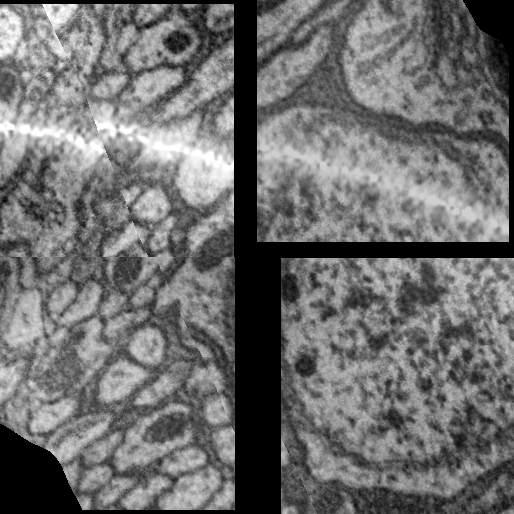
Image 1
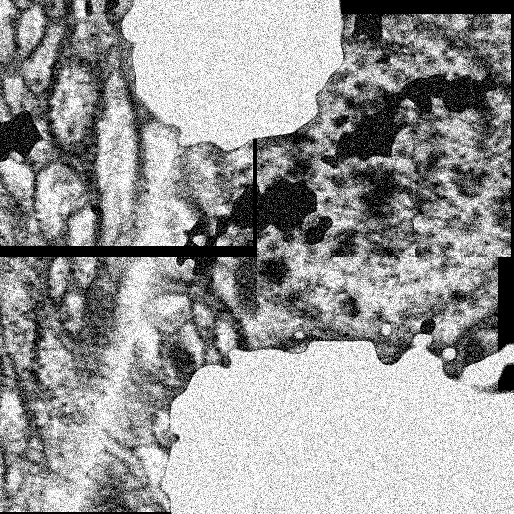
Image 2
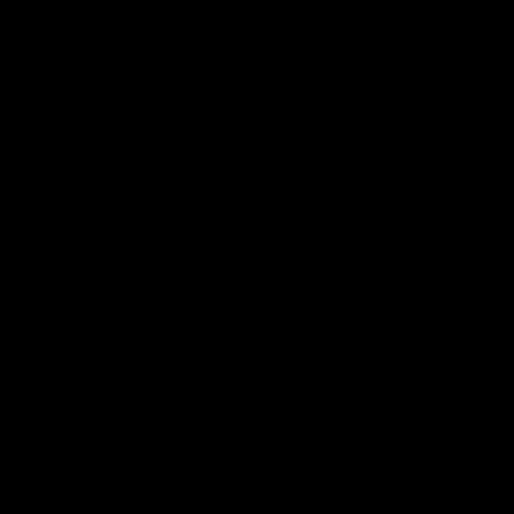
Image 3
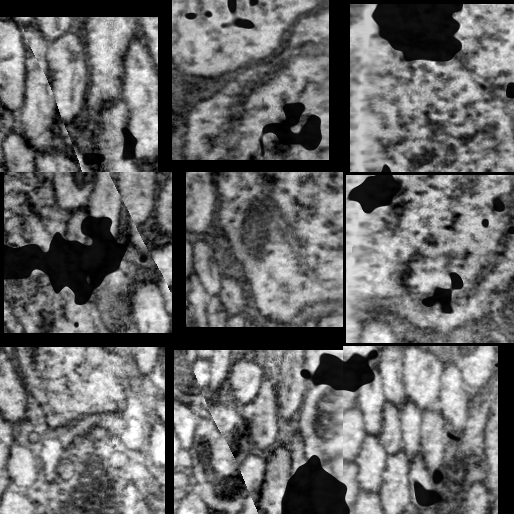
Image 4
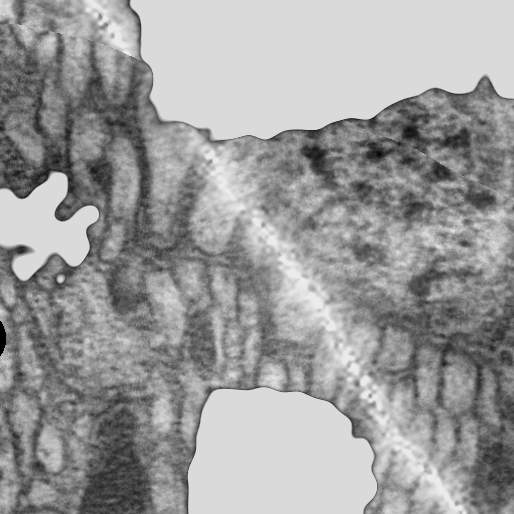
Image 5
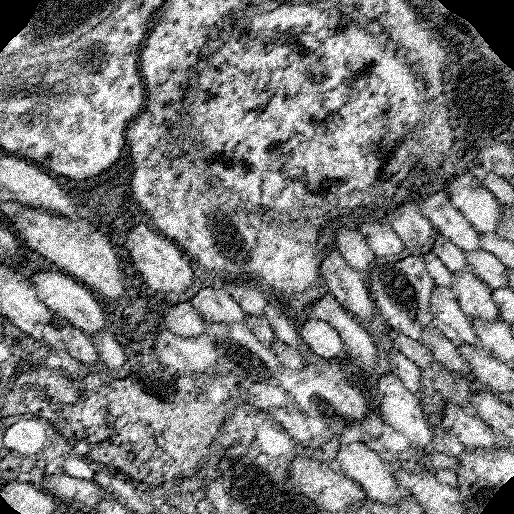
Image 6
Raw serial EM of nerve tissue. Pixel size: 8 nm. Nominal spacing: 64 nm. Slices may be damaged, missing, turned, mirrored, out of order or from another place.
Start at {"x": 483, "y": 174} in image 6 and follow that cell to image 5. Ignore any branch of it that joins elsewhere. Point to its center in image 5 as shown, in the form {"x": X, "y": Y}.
{"x": 489, "y": 394}

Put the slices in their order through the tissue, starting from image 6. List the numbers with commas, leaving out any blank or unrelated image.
6, 5, 4, 1, 2

